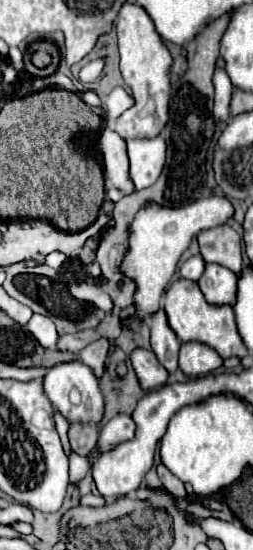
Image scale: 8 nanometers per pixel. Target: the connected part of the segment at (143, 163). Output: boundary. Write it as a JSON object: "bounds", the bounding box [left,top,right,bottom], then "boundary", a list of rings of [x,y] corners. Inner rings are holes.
{"bounds":[127,137,165,189],"boundary":[[[161,137],[153,139],[131,139],[127,141],[131,177],[137,189],[151,187],[163,171],[165,165],[165,141]]]}

